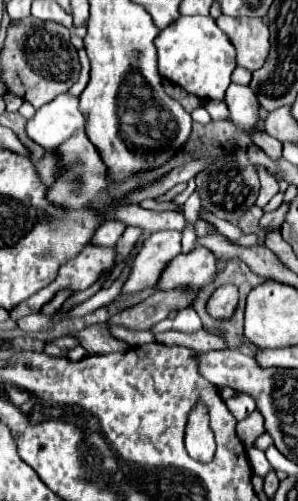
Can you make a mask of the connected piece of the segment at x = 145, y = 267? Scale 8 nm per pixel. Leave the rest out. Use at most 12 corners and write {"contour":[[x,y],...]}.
{"contour":[[181,232],[151,234],[133,262],[121,294],[155,286],[181,252]]}

